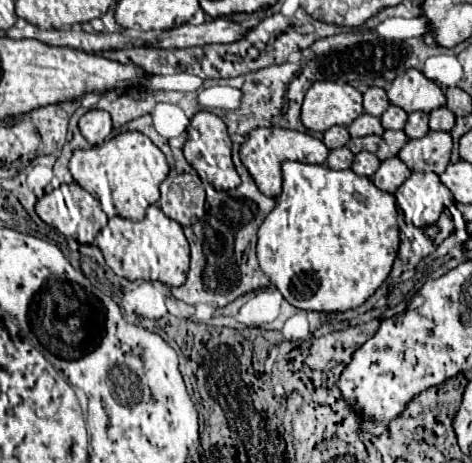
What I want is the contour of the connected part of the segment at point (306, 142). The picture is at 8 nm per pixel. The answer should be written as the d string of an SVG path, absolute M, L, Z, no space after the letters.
M259 127L247 135L247 141L241 147L241 161L249 169L259 191L267 197L277 197L281 193L281 163L283 161L301 161L301 163L325 163L329 149L315 137L281 127Z

